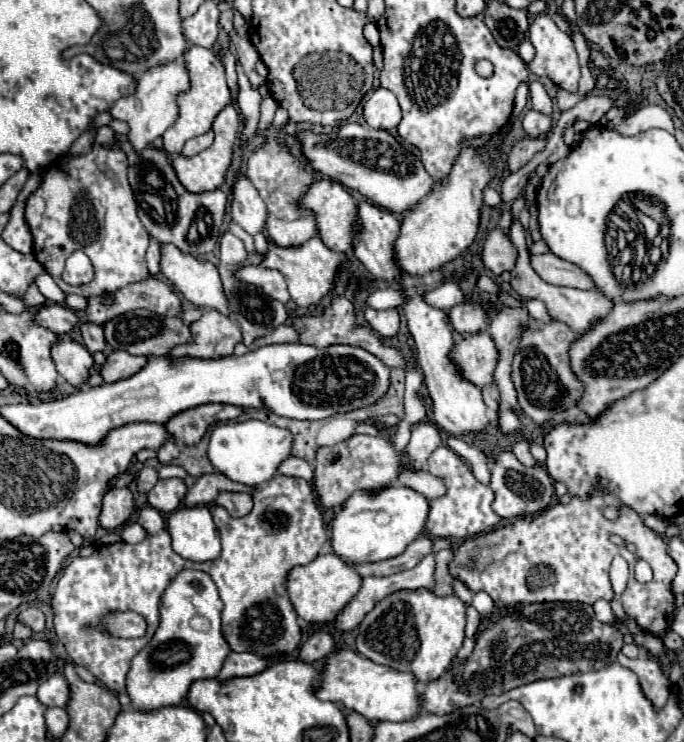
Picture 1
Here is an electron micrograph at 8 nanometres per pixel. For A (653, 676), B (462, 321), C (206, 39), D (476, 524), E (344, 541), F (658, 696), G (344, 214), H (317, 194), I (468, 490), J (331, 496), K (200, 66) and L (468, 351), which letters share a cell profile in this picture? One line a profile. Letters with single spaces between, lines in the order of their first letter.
A F
B
C
D I
E
G H
J
K
L

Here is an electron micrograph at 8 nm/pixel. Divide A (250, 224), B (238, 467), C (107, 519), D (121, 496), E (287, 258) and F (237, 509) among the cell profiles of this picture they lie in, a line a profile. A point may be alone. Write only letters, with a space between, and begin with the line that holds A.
A
B
C D
E
F

